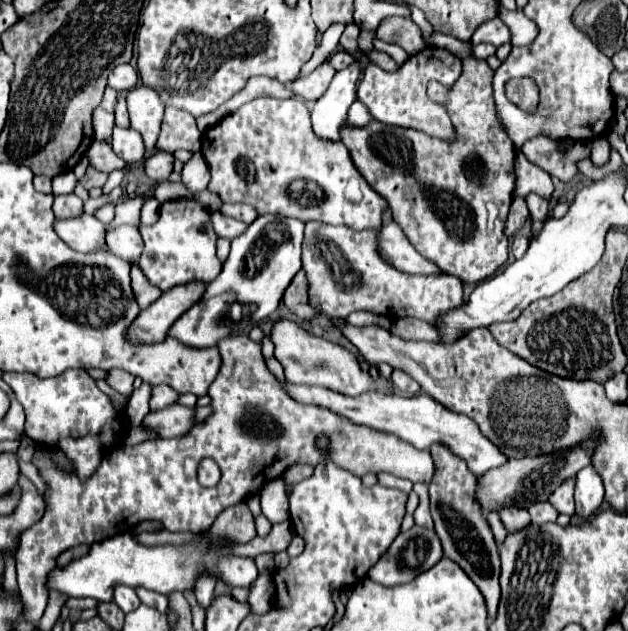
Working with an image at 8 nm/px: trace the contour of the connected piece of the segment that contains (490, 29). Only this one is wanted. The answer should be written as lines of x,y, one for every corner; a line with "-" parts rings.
493,18
489,22
485,22
483,26
479,26
471,38
473,44
481,44
481,42
489,42
495,46
501,44
509,44
511,42
511,32
507,28
507,24
501,18

